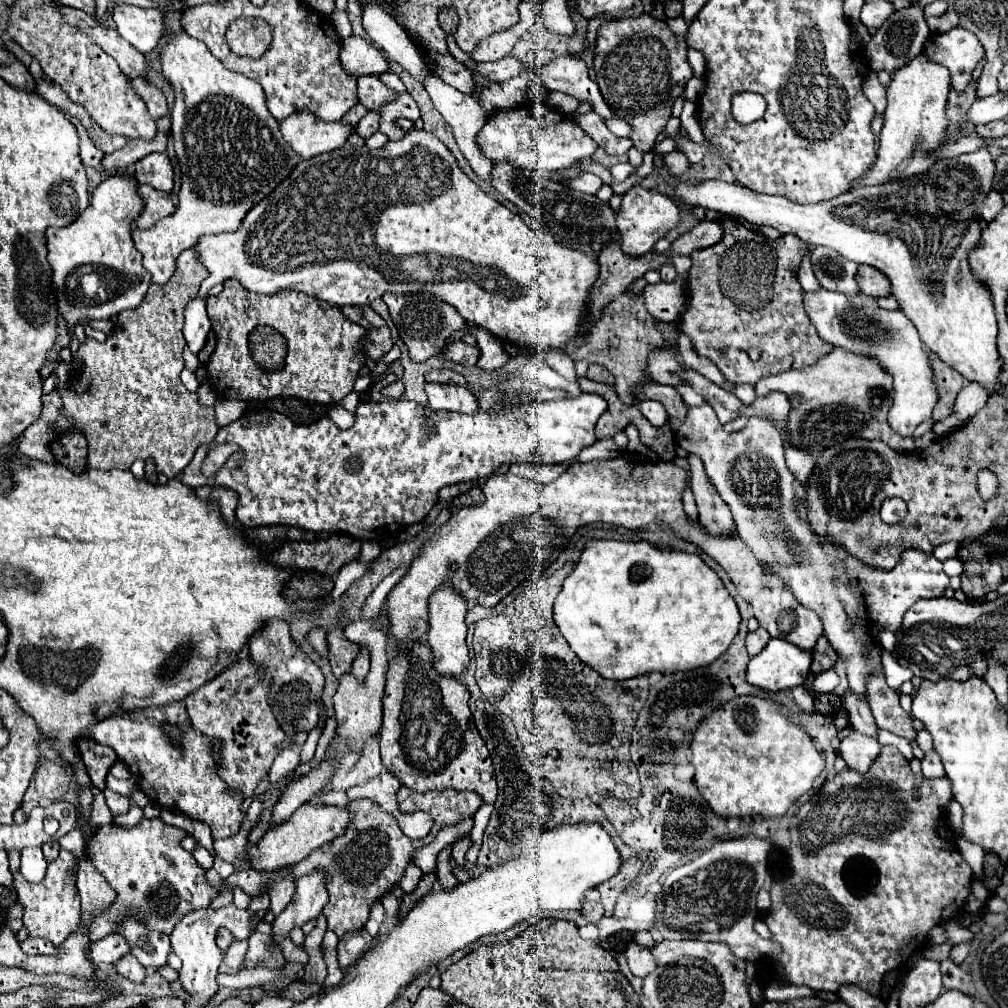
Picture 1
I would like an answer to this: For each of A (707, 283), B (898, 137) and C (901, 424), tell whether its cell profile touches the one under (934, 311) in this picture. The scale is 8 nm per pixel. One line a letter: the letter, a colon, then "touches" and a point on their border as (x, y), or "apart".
A: touches (798, 238)
B: touches (898, 178)
C: touches (916, 329)

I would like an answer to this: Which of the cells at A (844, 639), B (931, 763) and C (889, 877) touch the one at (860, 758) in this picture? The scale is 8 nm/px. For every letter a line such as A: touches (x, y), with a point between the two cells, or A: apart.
A: apart
B: apart
C: touches (868, 767)

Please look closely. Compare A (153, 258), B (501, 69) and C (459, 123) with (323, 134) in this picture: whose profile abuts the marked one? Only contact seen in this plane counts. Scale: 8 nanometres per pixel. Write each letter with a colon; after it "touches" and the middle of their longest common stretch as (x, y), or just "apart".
A: touches (287, 143)
B: apart
C: apart

